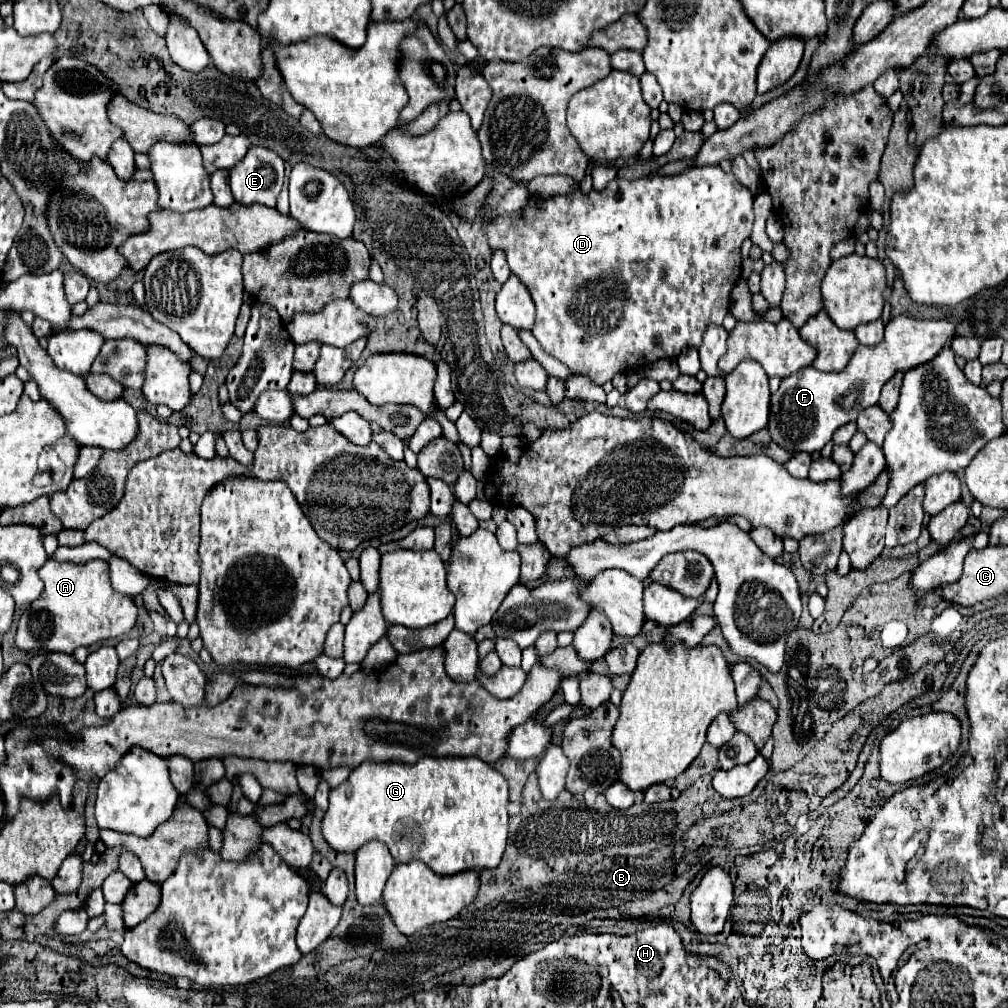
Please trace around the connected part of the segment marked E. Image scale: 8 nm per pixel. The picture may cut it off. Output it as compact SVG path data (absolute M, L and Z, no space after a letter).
M253 145L245 159L229 171L229 185L239 203L275 207L285 185L285 163L275 151Z

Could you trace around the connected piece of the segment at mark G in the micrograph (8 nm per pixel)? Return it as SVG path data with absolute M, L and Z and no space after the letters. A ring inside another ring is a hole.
M421 757L421 763L415 763L413 767L405 767L405 763L361 763L361 767L353 769L347 781L343 781L339 787L331 789L329 793L329 809L323 817L323 837L329 843L329 847L337 853L355 853L369 841L379 841L387 845L393 859L397 863L409 863L409 861L423 861L433 873L437 875L455 875L469 869L495 869L503 857L505 843L507 843L507 803L509 803L509 785L501 773L497 773L489 763L481 761L478 757Z

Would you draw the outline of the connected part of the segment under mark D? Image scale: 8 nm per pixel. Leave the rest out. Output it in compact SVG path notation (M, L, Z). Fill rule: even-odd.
M693 167L685 169L679 175L667 175L667 177L653 177L653 179L639 179L639 181L611 181L609 187L601 193L591 191L589 195L583 195L581 191L575 191L567 197L549 197L539 199L535 197L529 201L529 205L513 215L499 217L493 221L493 225L487 231L489 245L493 249L503 249L507 253L507 261L511 271L521 277L521 281L527 285L527 289L533 295L535 307L537 307L537 319L531 329L533 337L539 341L541 349L567 365L573 375L583 375L591 379L595 385L603 385L613 379L615 373L627 373L635 369L643 369L659 359L677 359L683 349L699 347L703 341L703 333L711 323L721 325L725 319L725 311L729 313L731 307L731 289L741 277L741 243L751 237L755 213L753 213L755 195L753 191L743 185L733 173L723 173L721 167Z

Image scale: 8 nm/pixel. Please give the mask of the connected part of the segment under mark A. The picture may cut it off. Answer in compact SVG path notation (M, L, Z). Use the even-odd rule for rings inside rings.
M47 559L47 563L41 567L39 577L45 583L45 589L37 601L33 601L21 615L15 643L23 651L59 651L59 653L73 653L77 647L89 647L97 641L115 639L121 635L127 635L135 623L137 623L137 605L133 597L123 595L113 589L111 577L109 577L109 563L95 559L87 563L73 563L63 561L57 563L53 559Z

